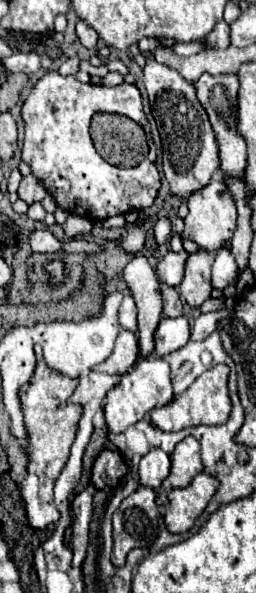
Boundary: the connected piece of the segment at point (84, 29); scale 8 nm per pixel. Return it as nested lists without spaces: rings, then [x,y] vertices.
[[[78,20],[78,22],[76,22],[76,34],[78,34],[78,40],[80,40],[86,48],[96,48],[98,34],[96,34],[96,30],[94,30],[88,22]]]

